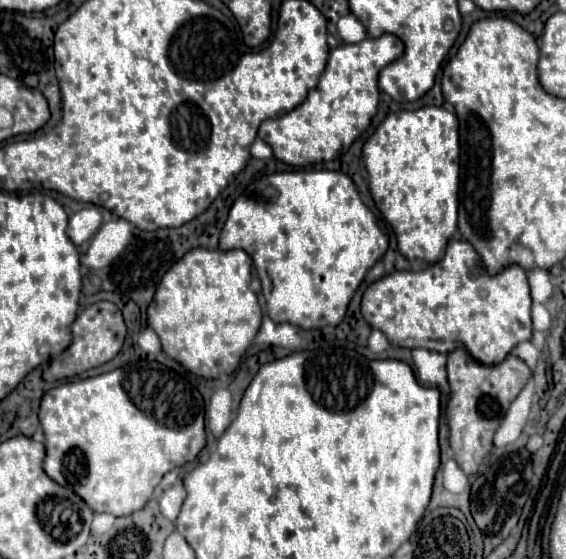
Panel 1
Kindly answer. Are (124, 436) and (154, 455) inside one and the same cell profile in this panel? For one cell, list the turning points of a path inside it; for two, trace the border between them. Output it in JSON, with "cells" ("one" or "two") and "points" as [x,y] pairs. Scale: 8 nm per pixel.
{"cells":"one","points":[[138,449]]}

